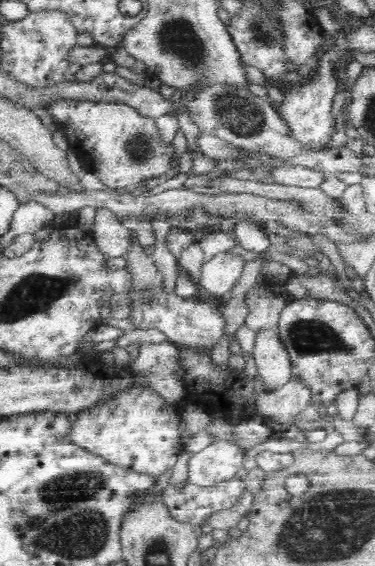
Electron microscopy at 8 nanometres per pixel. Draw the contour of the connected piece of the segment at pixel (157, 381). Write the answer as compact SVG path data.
M168 340L162 343L137 341L139 354L131 362L131 368L156 390L170 405L183 405L185 397L184 385L176 376L178 367L178 347Z

